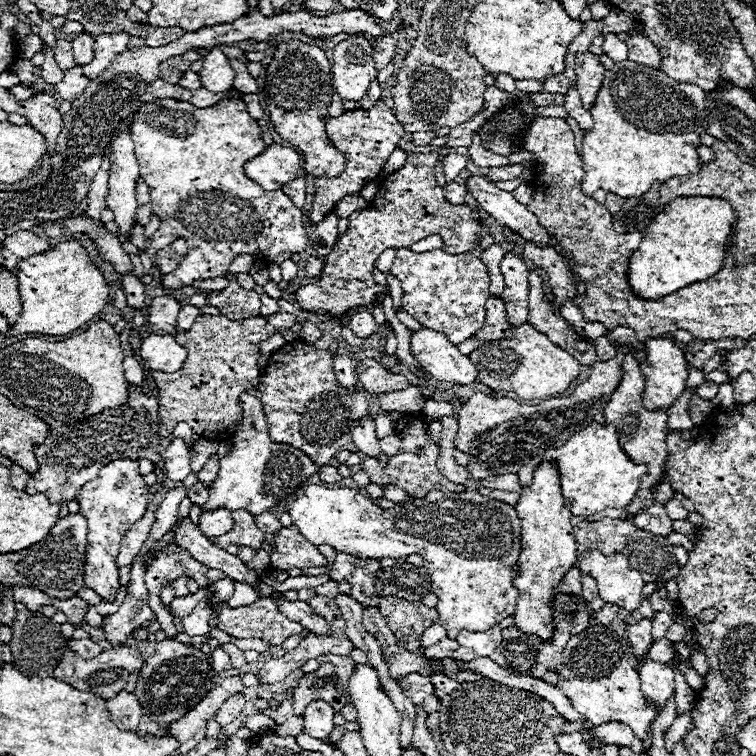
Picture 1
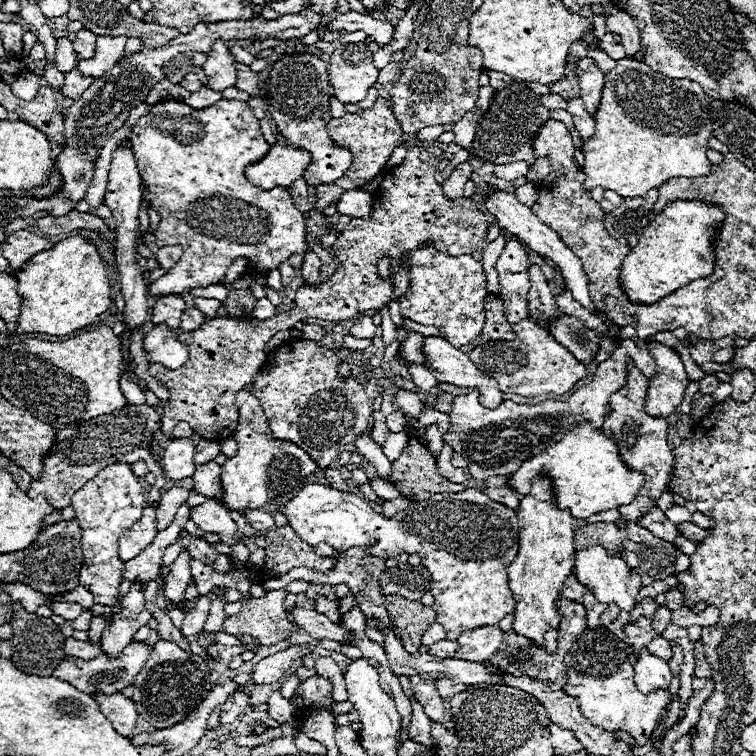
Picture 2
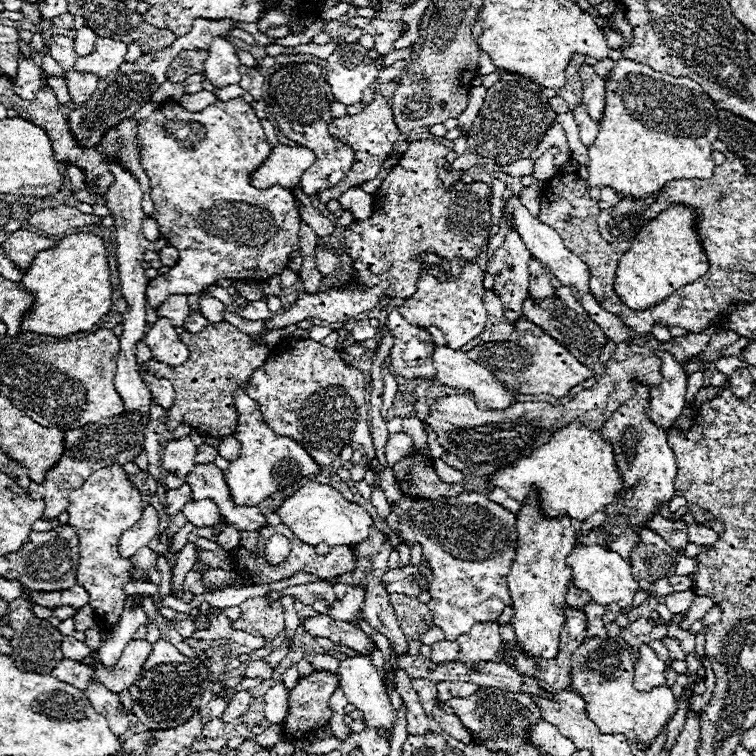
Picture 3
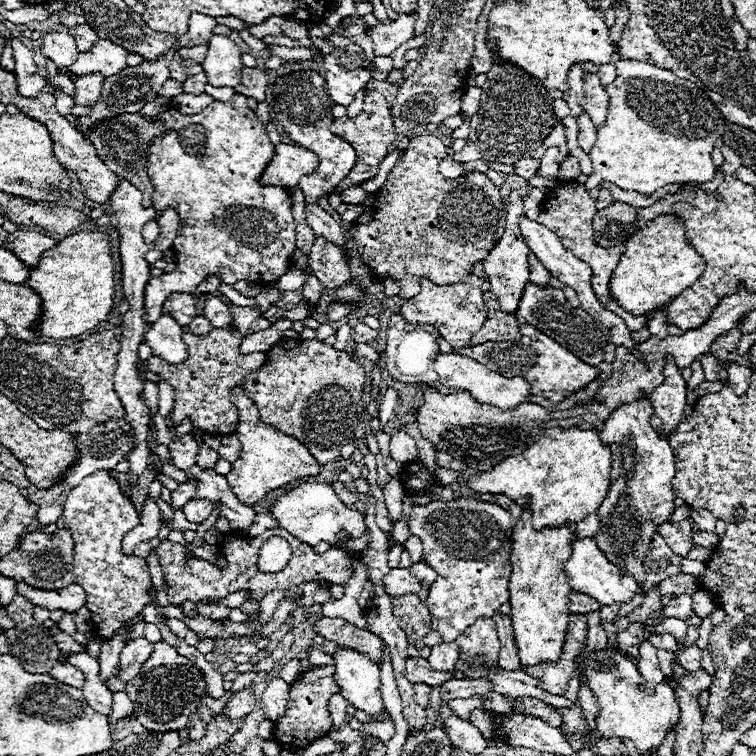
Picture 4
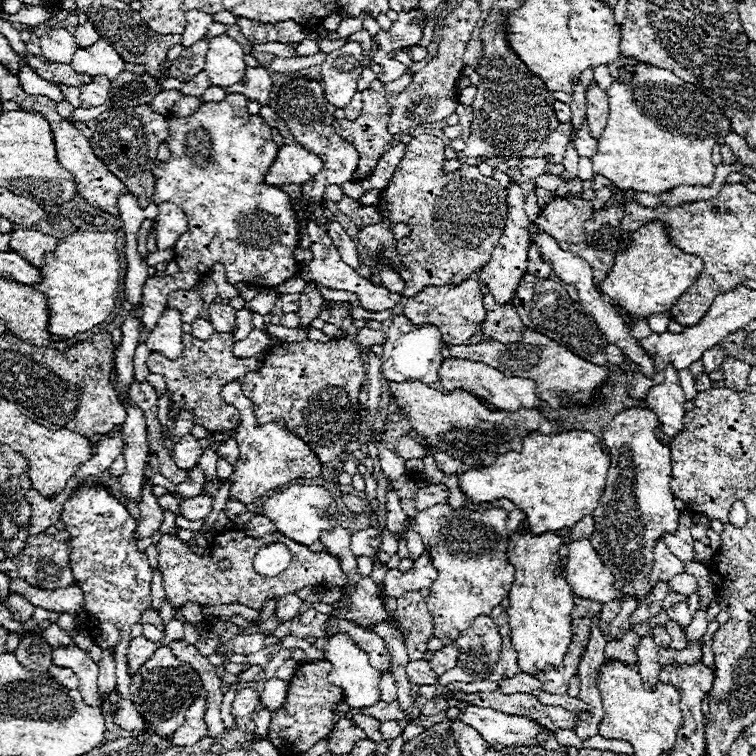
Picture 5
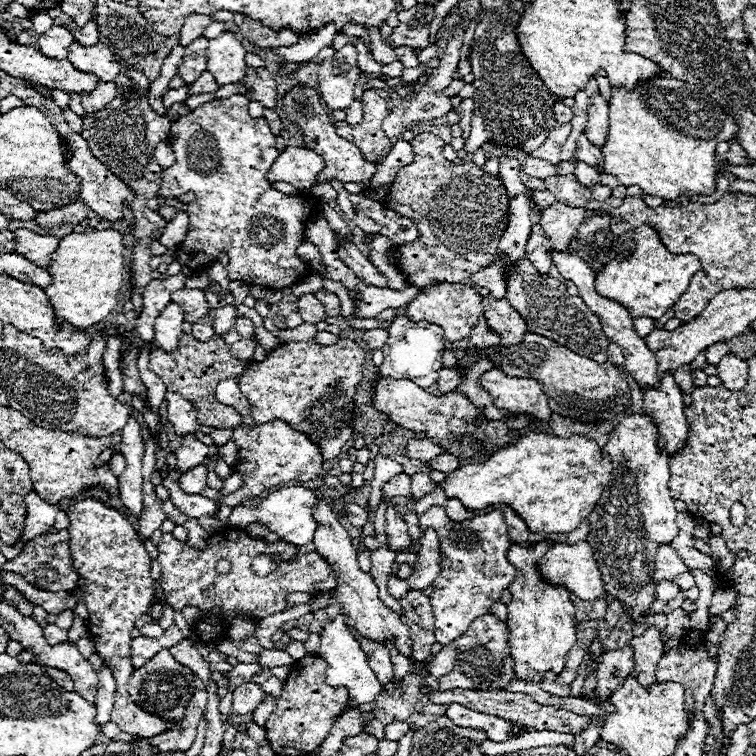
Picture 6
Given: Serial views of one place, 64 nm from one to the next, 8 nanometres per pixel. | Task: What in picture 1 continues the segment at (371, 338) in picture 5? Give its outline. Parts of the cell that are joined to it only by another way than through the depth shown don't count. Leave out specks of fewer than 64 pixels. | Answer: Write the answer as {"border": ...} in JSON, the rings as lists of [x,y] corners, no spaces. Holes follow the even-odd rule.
{"border":[[[356,312],[350,316],[350,330],[358,338],[368,338],[378,332],[378,326],[374,322],[374,316],[368,312]]]}

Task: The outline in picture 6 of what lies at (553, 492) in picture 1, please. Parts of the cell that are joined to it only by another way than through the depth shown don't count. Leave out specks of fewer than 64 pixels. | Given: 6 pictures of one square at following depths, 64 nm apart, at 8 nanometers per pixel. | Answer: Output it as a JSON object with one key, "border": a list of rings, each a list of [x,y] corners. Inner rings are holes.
{"border":[[[546,540],[540,544],[534,544],[532,548],[514,544],[508,550],[508,560],[516,566],[514,582],[510,584],[512,602],[508,604],[508,646],[510,656],[514,660],[514,672],[516,678],[530,680],[530,682],[542,682],[544,674],[550,670],[554,676],[558,676],[564,668],[564,658],[568,650],[576,644],[576,622],[574,622],[574,606],[570,602],[570,592],[564,586],[550,586],[546,584],[536,564],[546,554],[546,550],[554,546],[554,542]]]}

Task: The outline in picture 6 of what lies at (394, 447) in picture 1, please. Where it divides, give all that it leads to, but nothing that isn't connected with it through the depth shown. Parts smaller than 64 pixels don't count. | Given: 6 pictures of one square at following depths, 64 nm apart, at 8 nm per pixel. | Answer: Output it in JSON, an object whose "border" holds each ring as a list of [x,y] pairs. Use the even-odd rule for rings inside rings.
{"border":[[[422,438],[422,440],[410,440],[406,446],[406,454],[414,460],[420,462],[430,462],[432,458],[444,454],[446,450],[442,450],[442,446],[436,446],[430,438]]]}

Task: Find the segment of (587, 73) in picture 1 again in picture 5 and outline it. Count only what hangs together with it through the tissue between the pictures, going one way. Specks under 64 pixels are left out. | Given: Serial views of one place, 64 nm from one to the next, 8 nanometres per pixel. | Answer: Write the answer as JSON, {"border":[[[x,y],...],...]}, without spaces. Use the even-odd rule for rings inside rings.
{"border":[[[594,82],[590,84],[588,92],[586,92],[586,122],[588,122],[588,128],[590,128],[590,134],[592,138],[600,138],[602,130],[606,128],[606,120],[608,120],[608,96],[606,92]]]}

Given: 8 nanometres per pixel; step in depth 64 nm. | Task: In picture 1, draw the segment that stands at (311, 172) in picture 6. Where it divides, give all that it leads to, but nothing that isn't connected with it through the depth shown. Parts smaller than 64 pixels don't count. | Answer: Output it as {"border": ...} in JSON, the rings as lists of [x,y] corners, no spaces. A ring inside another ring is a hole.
{"border":[[[270,144],[262,156],[246,162],[244,174],[264,190],[278,190],[298,178],[302,156],[286,146]]]}

